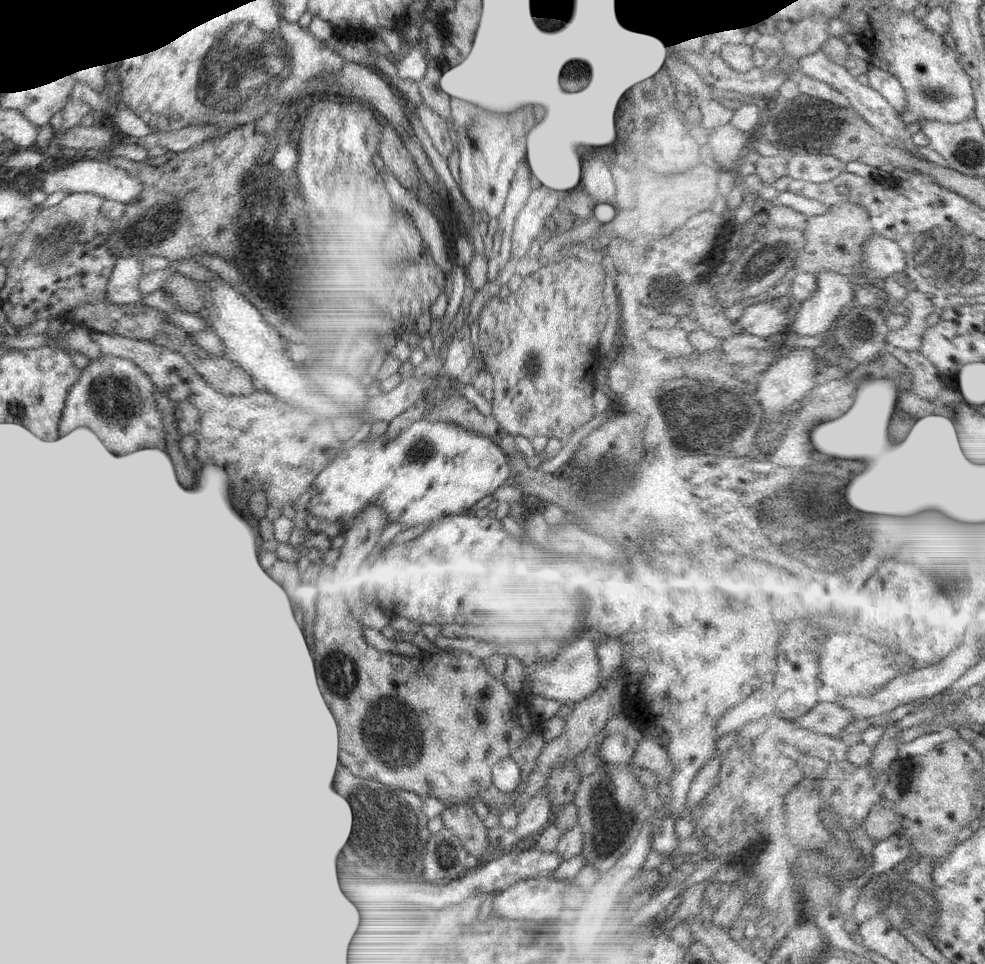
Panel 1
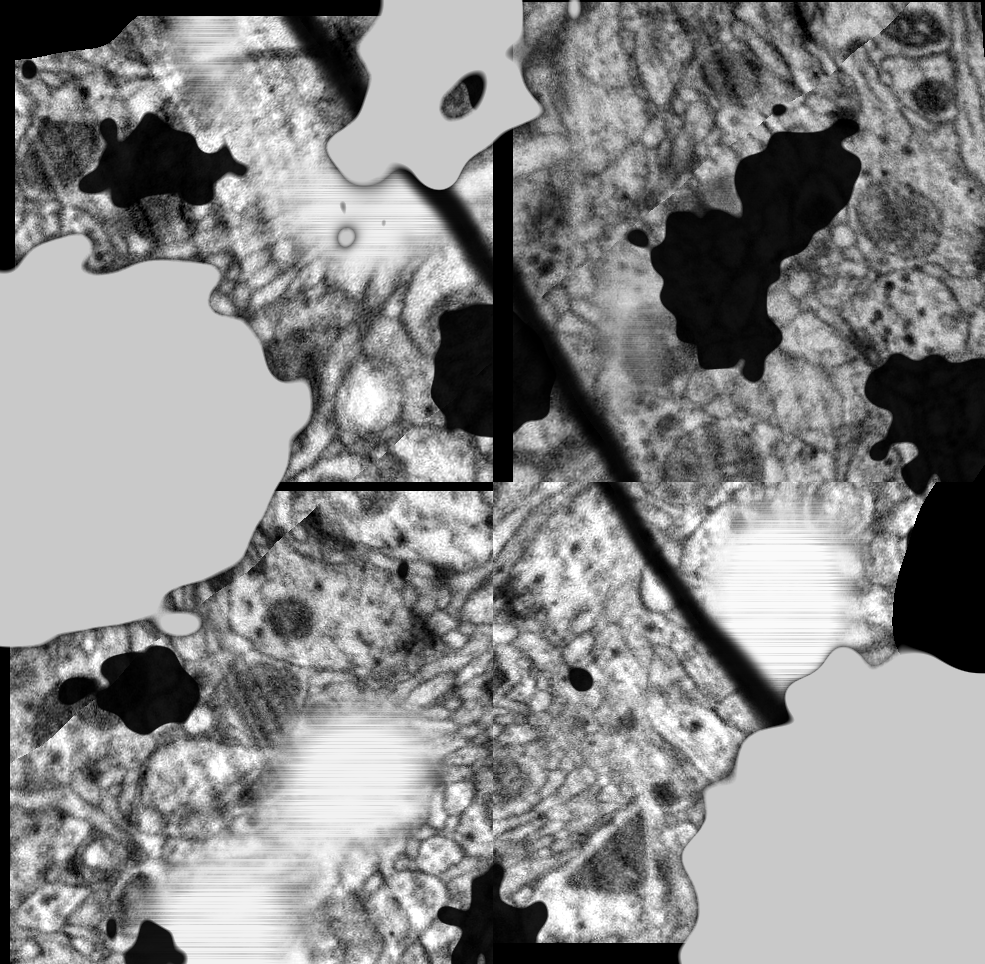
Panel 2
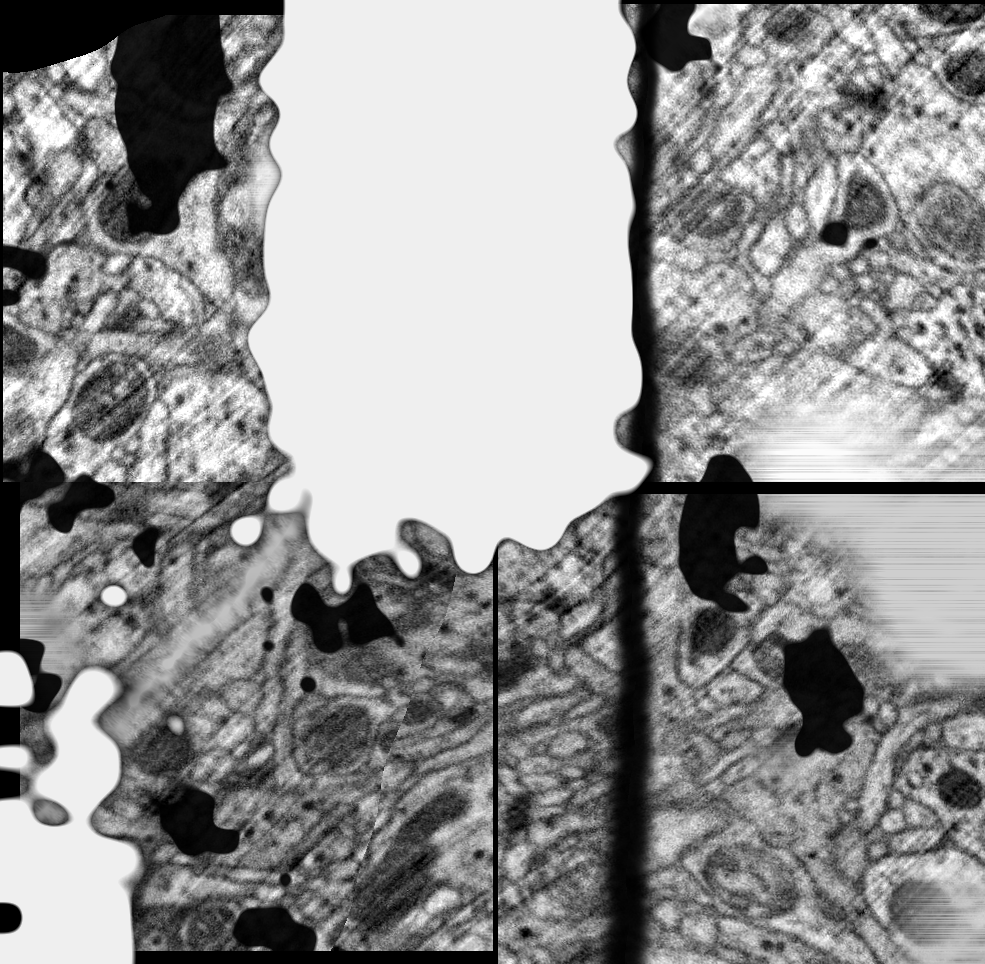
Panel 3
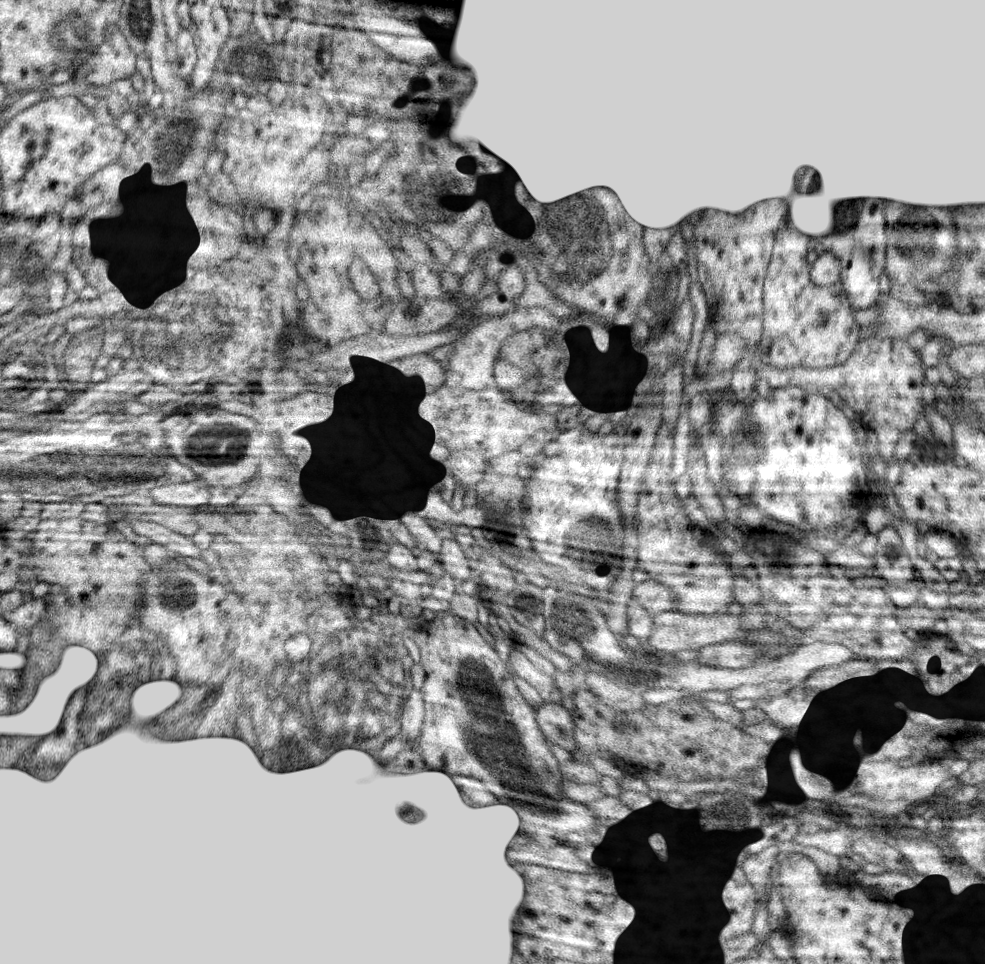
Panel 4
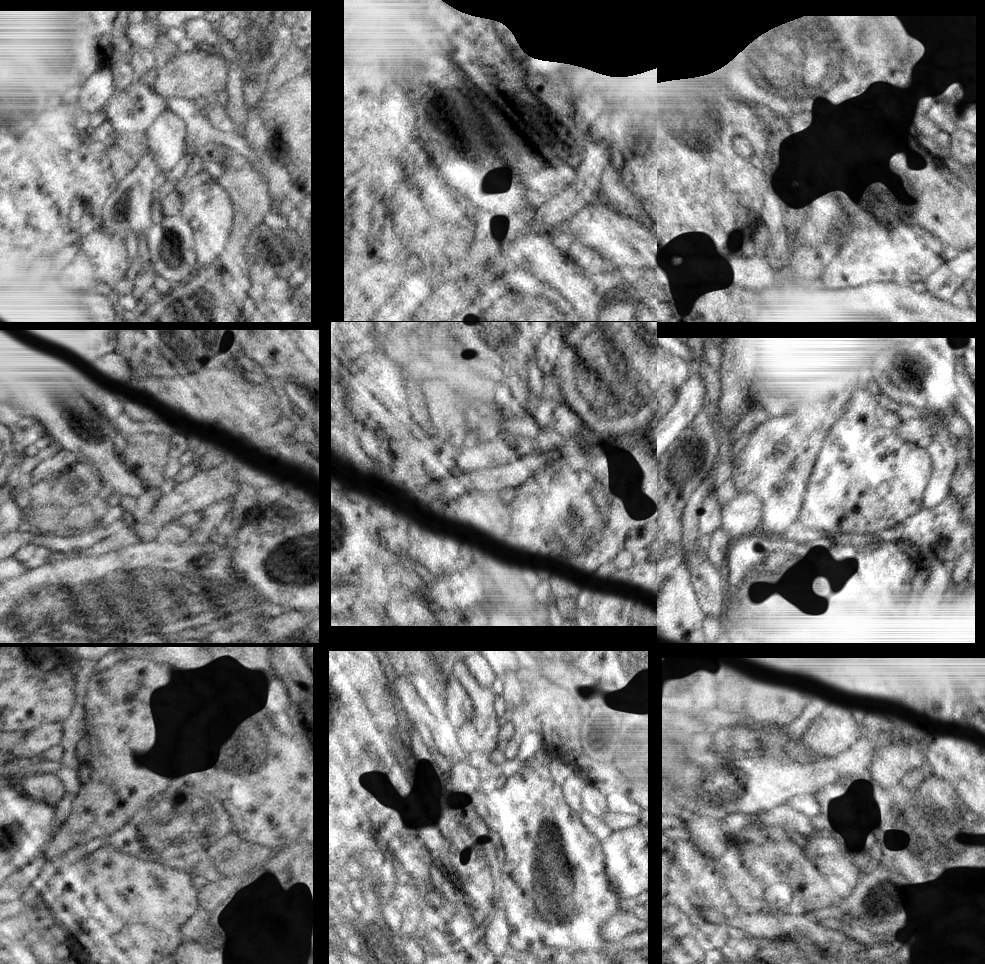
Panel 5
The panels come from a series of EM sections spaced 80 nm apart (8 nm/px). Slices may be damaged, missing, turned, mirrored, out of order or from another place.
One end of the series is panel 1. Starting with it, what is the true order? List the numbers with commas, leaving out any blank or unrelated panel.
1, 2, 3, 4, 5

